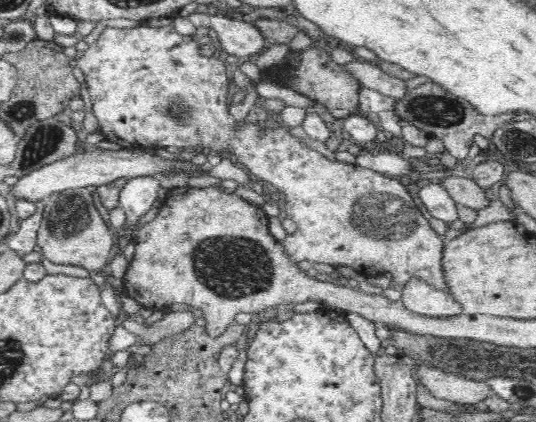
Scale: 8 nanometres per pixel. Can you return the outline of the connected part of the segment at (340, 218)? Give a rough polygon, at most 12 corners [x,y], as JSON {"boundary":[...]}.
{"boundary":[[174,26],[75,65],[117,147],[230,151],[286,195],[294,262],[450,292],[406,180],[228,114]]}

